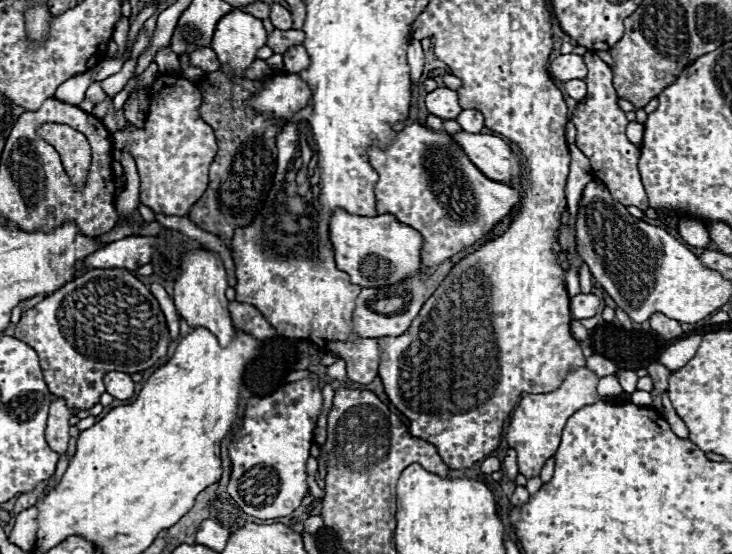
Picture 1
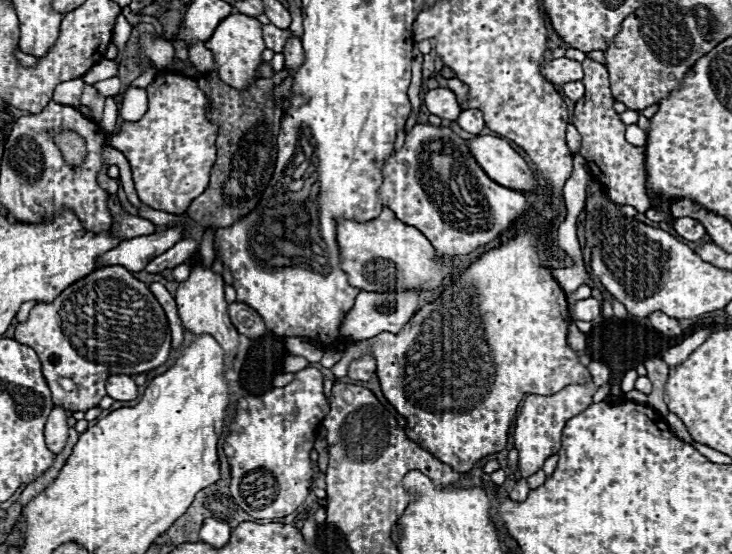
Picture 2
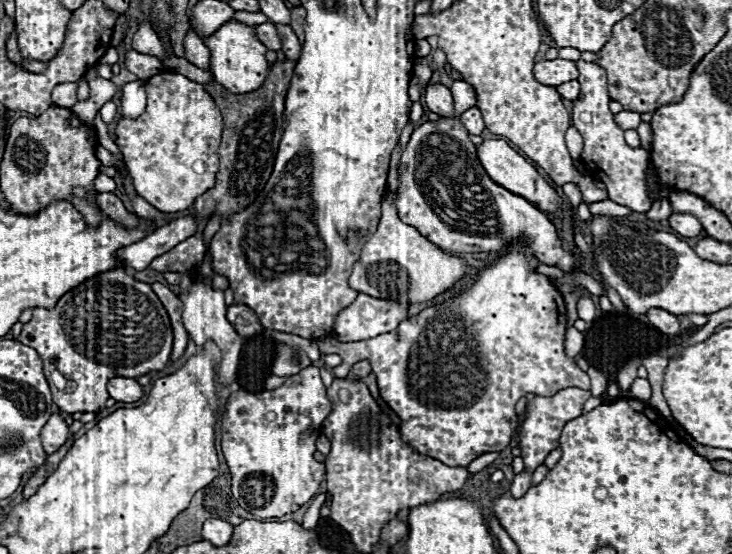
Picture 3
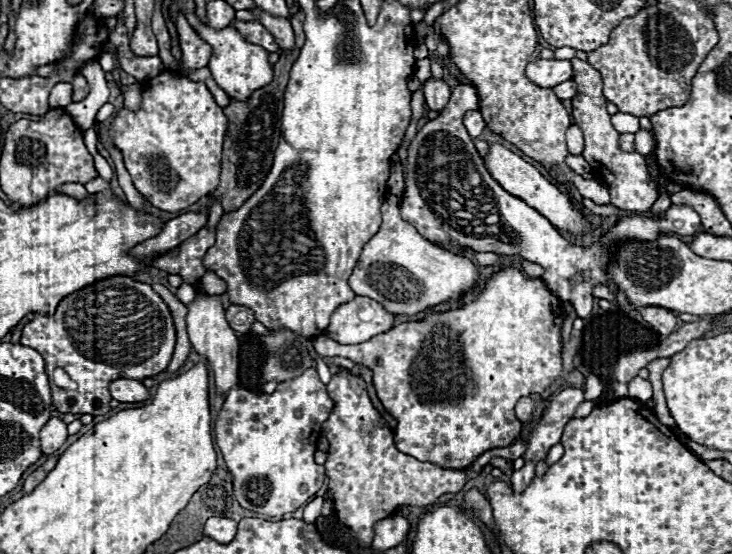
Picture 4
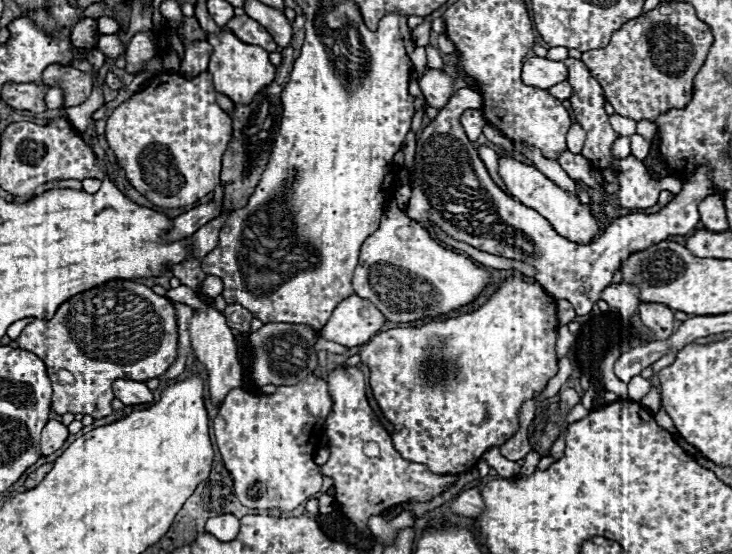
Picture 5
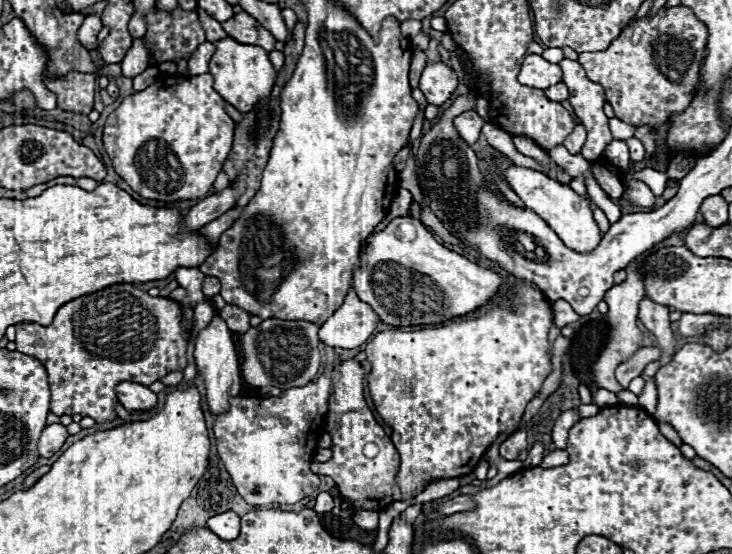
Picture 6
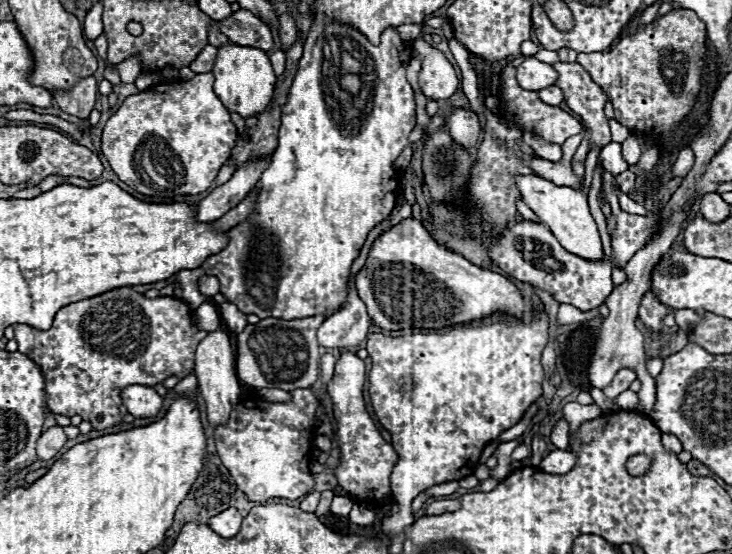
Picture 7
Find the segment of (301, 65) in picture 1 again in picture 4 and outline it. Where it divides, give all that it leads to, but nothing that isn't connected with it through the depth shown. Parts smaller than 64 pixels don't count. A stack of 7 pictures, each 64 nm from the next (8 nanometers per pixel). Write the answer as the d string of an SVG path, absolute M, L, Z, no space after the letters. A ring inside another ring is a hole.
M252 8L252 12L260 18L260 22L274 34L278 46L286 52L294 50L294 32L292 32L292 26L290 26L290 20L286 18L276 18L276 16L270 16L266 14L264 10L260 8Z

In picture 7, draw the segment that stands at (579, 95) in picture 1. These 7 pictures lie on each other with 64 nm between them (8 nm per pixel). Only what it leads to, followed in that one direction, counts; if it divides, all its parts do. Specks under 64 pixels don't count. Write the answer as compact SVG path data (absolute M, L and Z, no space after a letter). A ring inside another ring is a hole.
M558 86L542 88L542 90L538 90L538 96L540 96L546 104L552 104L552 106L558 106L558 104L564 100L564 92L562 92Z

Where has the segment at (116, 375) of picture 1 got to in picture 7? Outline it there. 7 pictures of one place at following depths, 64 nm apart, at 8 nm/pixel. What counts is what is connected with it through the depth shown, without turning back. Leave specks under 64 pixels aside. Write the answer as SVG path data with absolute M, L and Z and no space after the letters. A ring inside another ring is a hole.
M130 384L122 390L122 402L128 408L132 416L138 418L150 418L156 416L162 408L162 398L158 392L150 386L140 386L140 384Z

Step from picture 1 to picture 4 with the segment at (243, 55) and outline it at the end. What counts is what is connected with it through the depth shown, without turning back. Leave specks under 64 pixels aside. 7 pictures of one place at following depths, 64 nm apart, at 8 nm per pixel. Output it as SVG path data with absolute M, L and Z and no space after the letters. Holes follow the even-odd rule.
M186 13L185 17L198 36L212 46L212 58L210 58L208 68L210 68L216 84L228 96L232 96L236 100L246 100L256 88L262 88L264 84L272 82L272 66L268 62L268 50L244 40L244 36L234 26L226 26L222 30L212 30L203 24L194 13Z

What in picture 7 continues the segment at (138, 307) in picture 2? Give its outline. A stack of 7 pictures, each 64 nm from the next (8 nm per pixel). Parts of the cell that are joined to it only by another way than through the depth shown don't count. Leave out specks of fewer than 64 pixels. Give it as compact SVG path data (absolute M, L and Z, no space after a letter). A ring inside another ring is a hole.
M130 286L114 288L92 296L88 300L78 300L76 304L64 306L50 330L40 332L28 324L14 324L14 334L18 350L32 358L44 378L46 378L46 402L50 412L62 416L80 414L84 420L90 420L96 430L110 428L124 422L126 406L122 404L120 392L128 384L146 384L154 386L168 376L184 378L194 368L194 350L198 342L208 334L194 326L194 312L180 298L146 298L144 294L132 290Z

